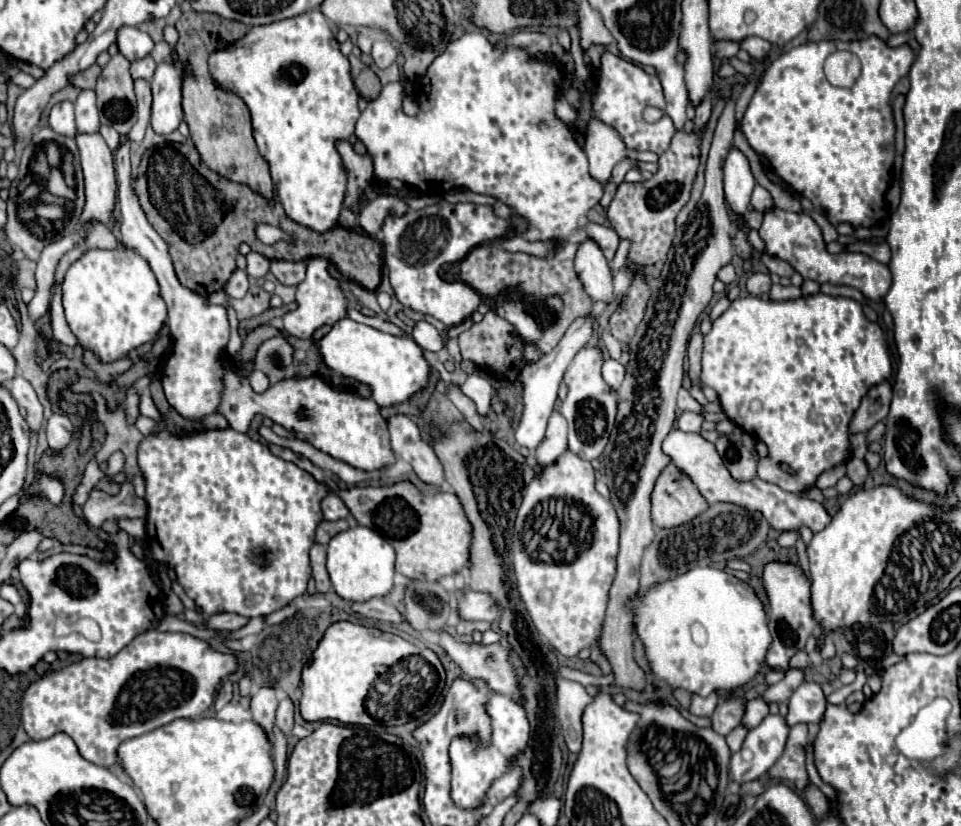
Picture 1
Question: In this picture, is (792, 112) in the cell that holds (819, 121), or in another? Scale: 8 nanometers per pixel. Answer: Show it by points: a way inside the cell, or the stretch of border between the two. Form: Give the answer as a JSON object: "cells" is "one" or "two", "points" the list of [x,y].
{"cells":"one","points":[[807,112],[795,117]]}

